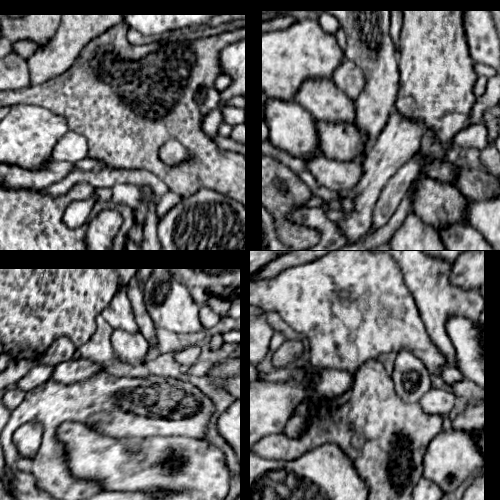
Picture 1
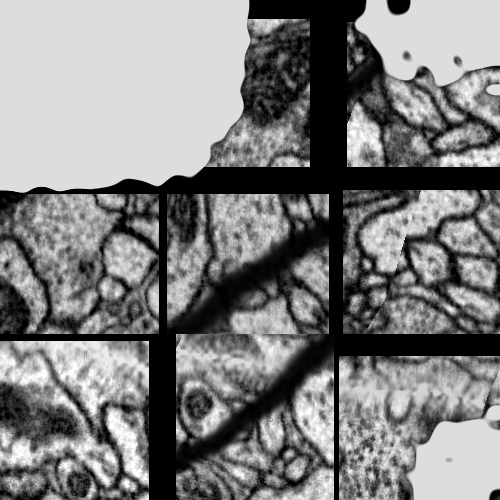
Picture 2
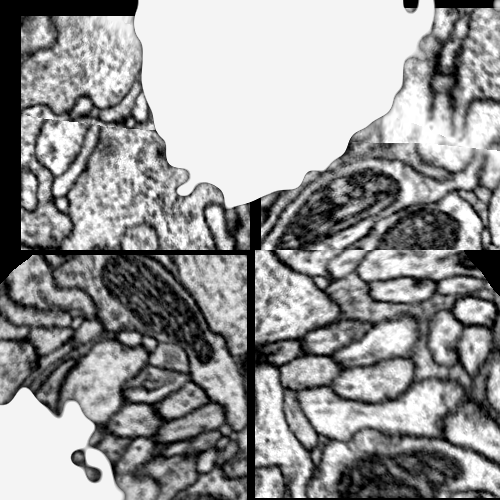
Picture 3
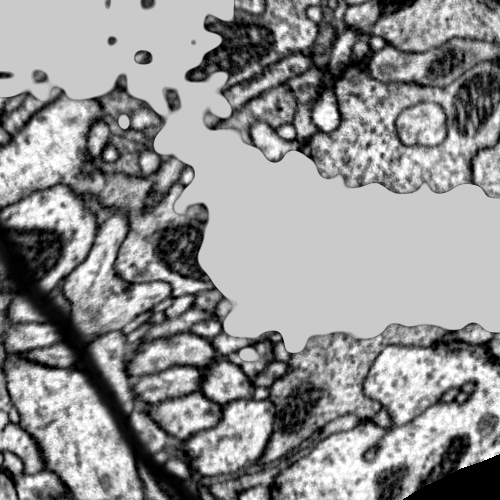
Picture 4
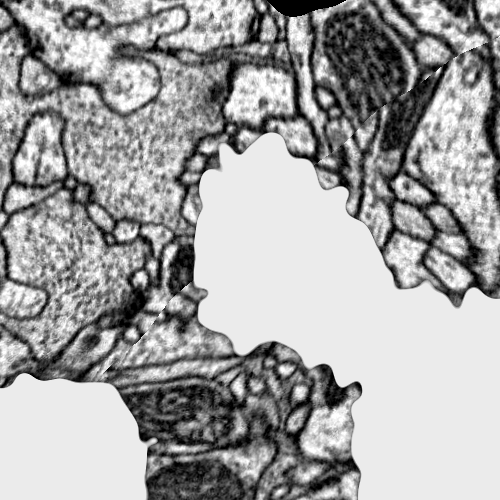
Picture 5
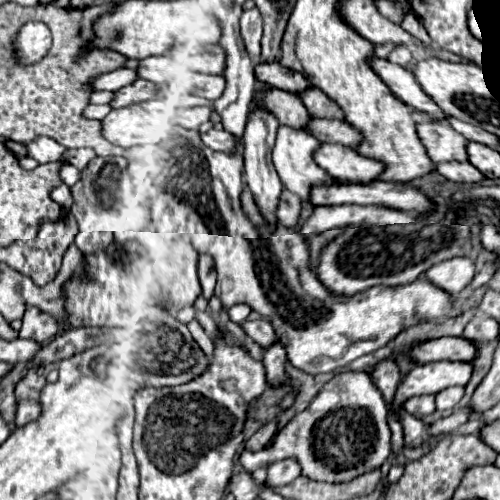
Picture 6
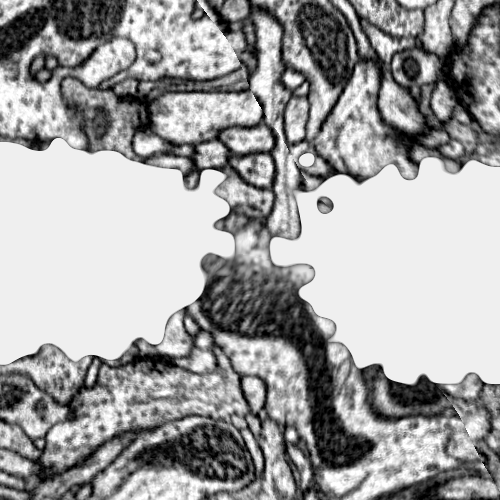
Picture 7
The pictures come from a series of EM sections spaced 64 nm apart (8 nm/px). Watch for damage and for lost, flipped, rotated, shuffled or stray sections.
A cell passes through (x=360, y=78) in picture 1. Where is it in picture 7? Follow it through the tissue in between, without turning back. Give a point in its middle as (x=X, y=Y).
(x=298, y=109)

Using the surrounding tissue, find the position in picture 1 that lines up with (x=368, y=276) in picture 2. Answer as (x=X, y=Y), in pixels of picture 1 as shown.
(x=217, y=97)

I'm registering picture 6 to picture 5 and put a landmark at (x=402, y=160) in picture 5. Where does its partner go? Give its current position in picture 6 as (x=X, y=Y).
(x=287, y=53)

